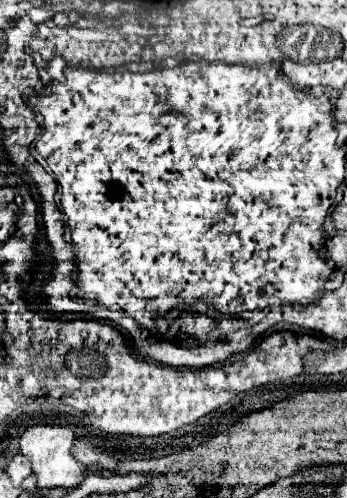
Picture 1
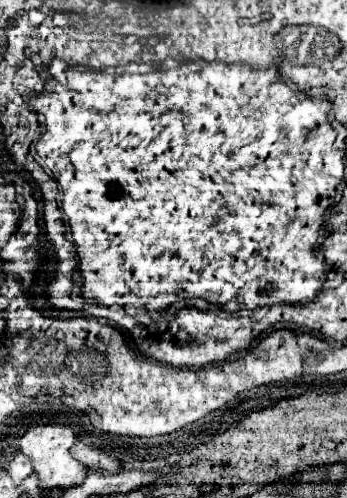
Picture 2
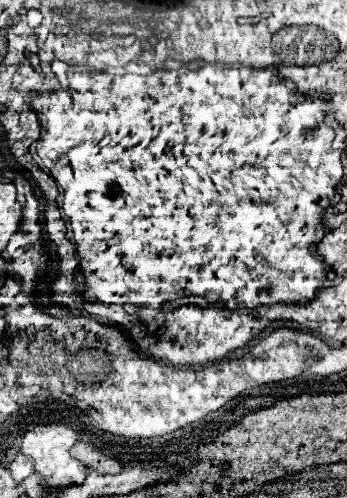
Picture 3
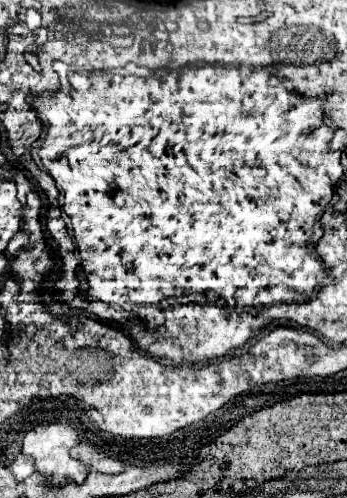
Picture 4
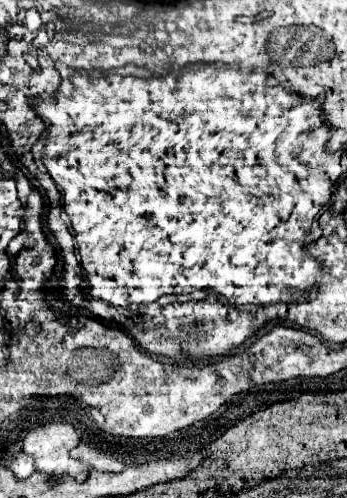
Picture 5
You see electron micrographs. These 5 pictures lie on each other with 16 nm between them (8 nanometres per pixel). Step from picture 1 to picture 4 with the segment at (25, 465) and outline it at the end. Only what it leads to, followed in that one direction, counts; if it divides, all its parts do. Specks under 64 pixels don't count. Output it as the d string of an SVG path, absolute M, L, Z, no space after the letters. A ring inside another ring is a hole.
M18 454L18 456L14 458L14 462L10 464L10 472L12 472L14 480L22 482L24 478L28 478L28 476L34 472L34 462L32 462L32 458L26 456L26 454Z

